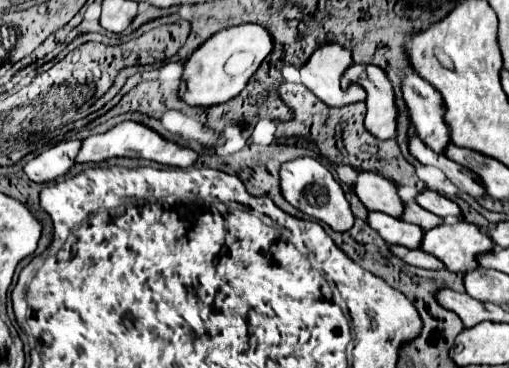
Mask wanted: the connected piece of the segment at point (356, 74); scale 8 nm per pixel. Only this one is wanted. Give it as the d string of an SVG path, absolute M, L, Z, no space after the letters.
M351 65L343 73L343 87L351 83L361 85L367 91L367 111L365 111L365 127L377 139L395 139L395 95L393 87L387 81L383 69L375 65Z

